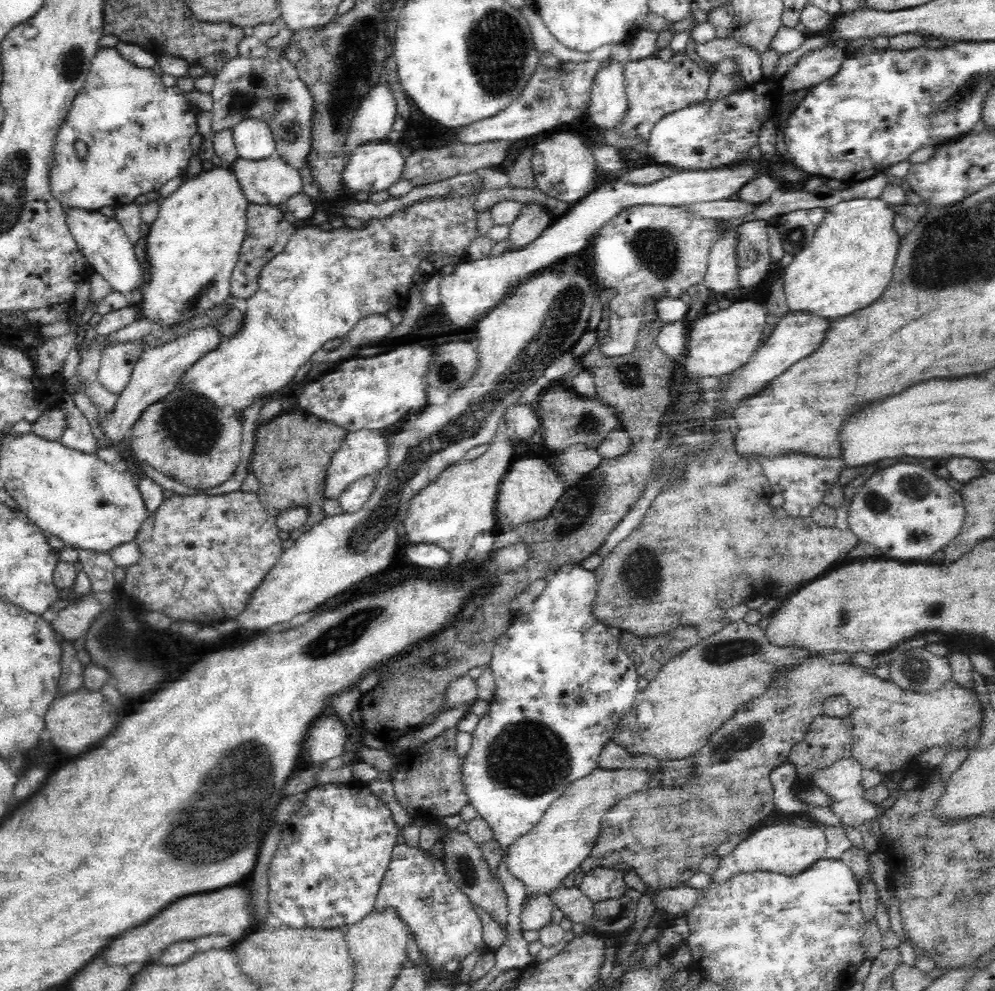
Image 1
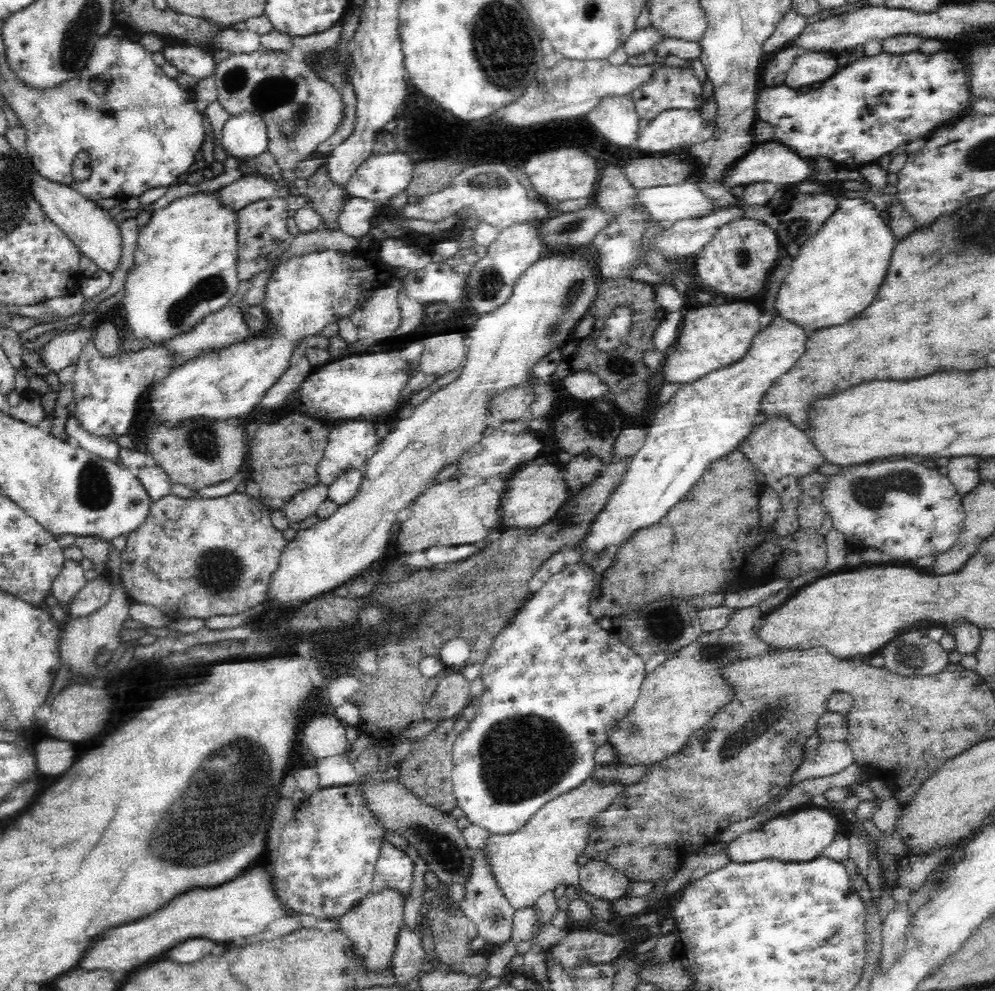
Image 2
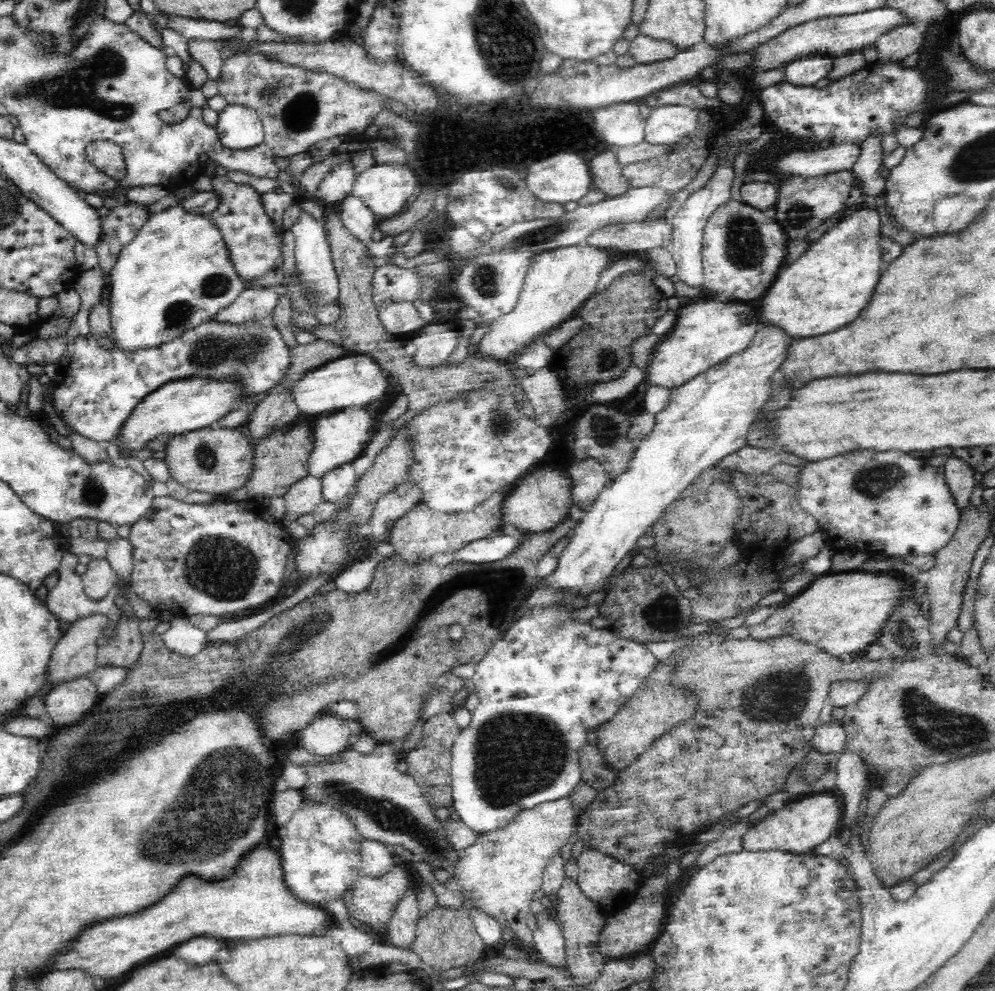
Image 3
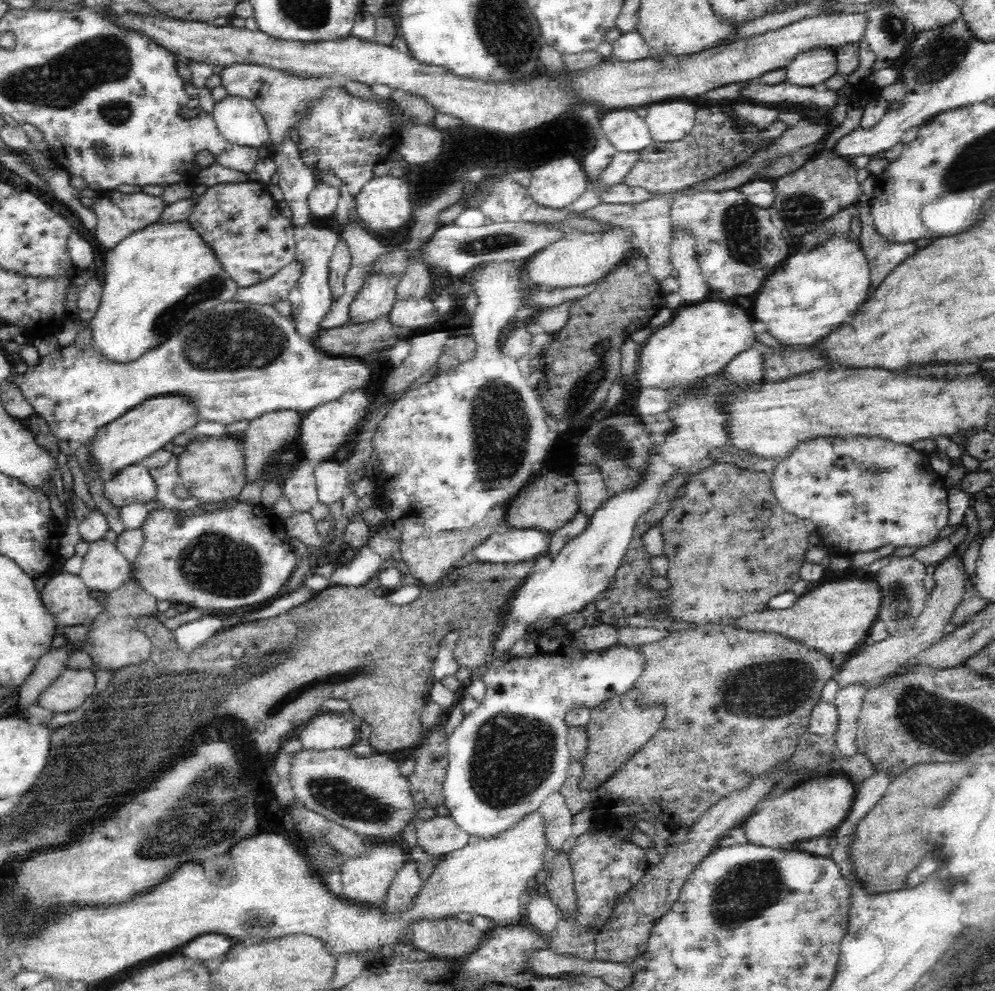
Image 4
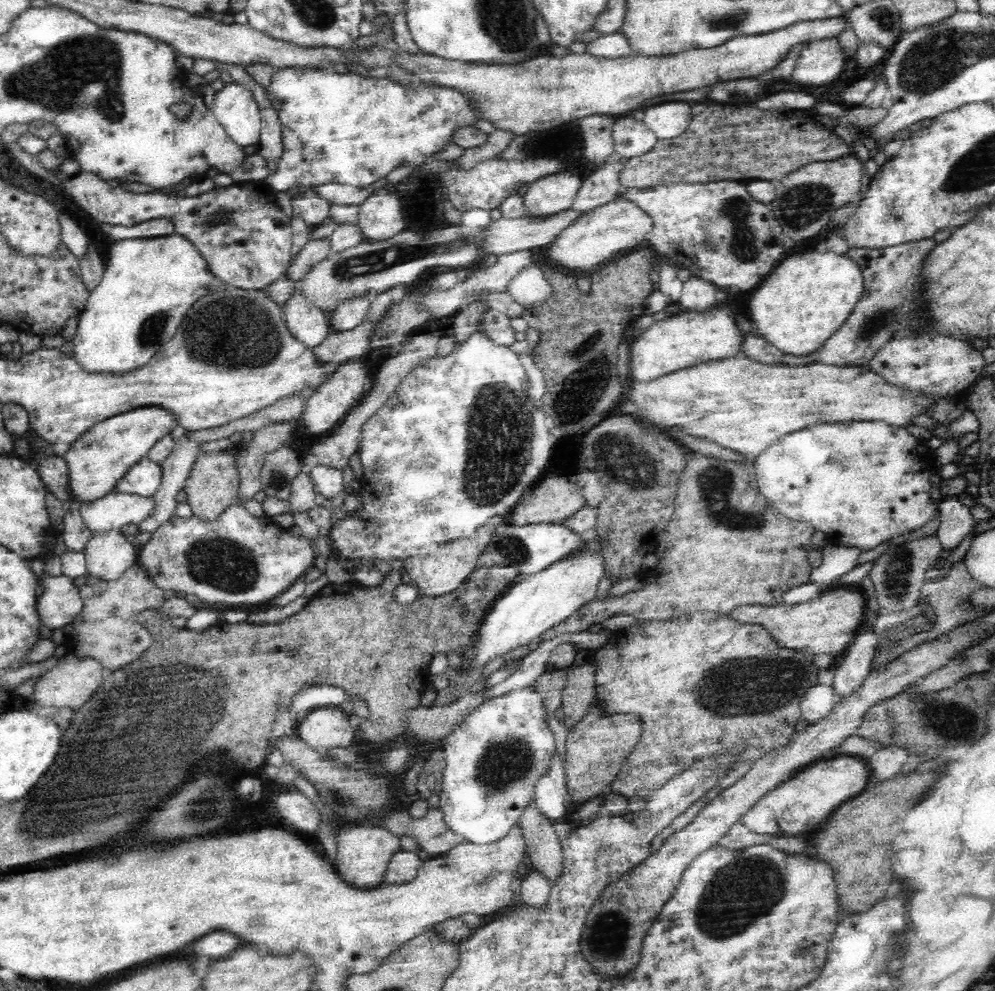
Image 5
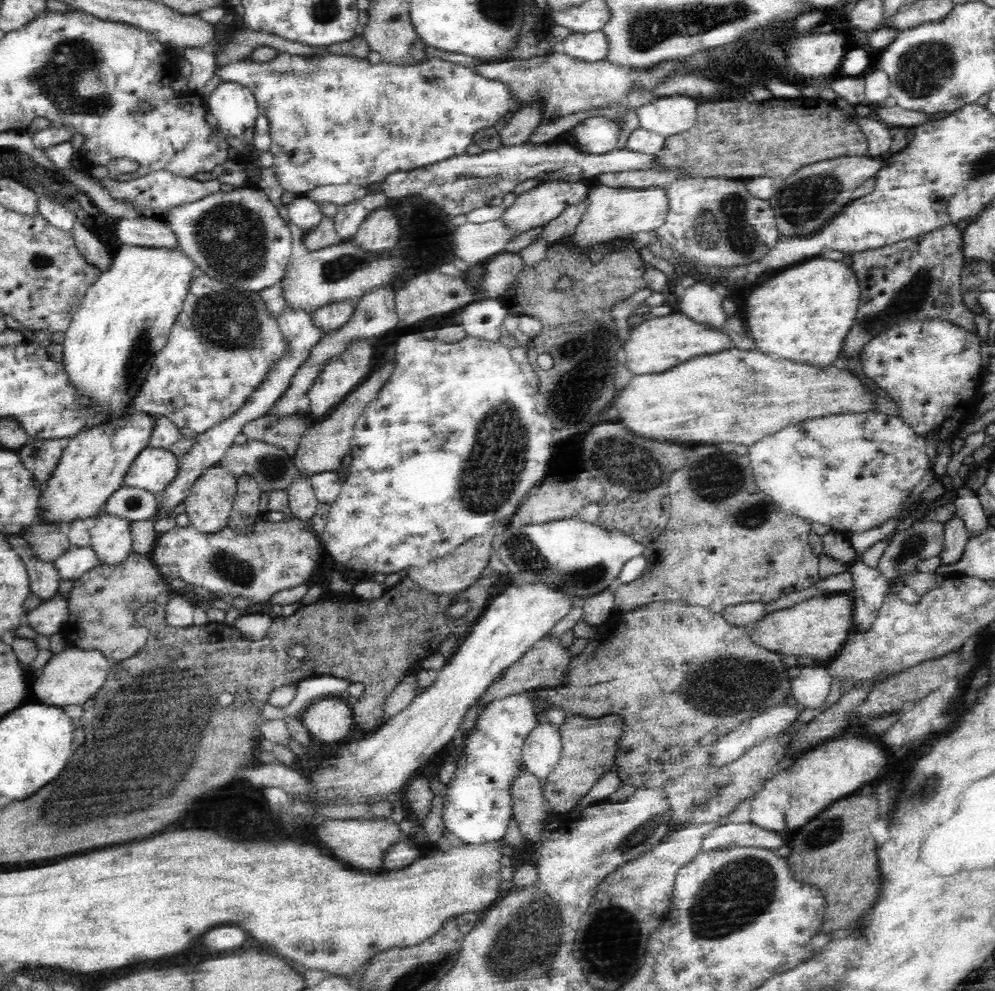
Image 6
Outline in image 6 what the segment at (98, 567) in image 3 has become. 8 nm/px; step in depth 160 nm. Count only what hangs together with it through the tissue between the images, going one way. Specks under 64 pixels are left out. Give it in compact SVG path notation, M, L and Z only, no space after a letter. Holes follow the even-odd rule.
M102 511L93 520L89 546L96 553L100 564L119 564L133 553L132 522L128 518Z

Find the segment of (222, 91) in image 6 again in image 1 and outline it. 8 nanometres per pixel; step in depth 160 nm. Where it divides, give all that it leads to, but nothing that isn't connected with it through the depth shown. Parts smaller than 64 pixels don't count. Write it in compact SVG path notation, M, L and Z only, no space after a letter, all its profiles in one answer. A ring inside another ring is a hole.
M242 119L231 127L231 134L240 158L259 161L276 154L272 129L262 120Z

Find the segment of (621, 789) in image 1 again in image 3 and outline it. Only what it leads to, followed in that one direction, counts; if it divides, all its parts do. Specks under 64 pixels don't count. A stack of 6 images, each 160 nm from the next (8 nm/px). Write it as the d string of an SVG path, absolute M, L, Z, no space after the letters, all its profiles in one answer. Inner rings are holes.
M570 795L523 810L506 827L480 834L478 841L460 852L454 878L486 914L514 930L517 944L526 952L535 952L533 931L528 927L530 902L543 884L544 868L553 855L561 852L579 819Z

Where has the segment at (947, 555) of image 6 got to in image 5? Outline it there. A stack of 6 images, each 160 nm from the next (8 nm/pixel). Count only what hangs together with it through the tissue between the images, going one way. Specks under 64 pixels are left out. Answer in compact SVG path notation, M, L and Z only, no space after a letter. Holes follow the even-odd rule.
M947 496L941 500L939 518L940 525L936 535L942 548L946 550L956 549L972 526L976 525L970 507L962 504L957 496Z

